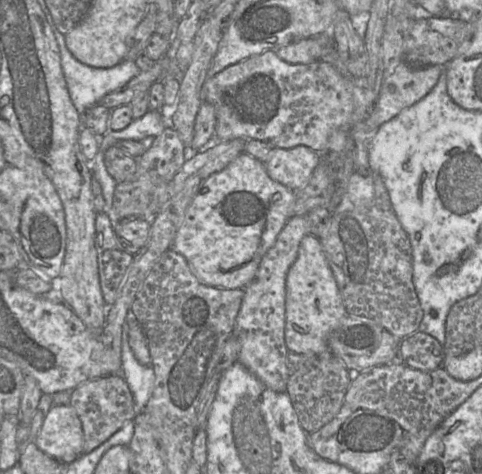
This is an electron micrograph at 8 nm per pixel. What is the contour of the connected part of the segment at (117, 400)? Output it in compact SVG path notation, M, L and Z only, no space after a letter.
M110 374L78 385L71 391L70 405L75 409L83 430L82 454L89 453L108 440L127 421L134 420L133 395L122 374Z

